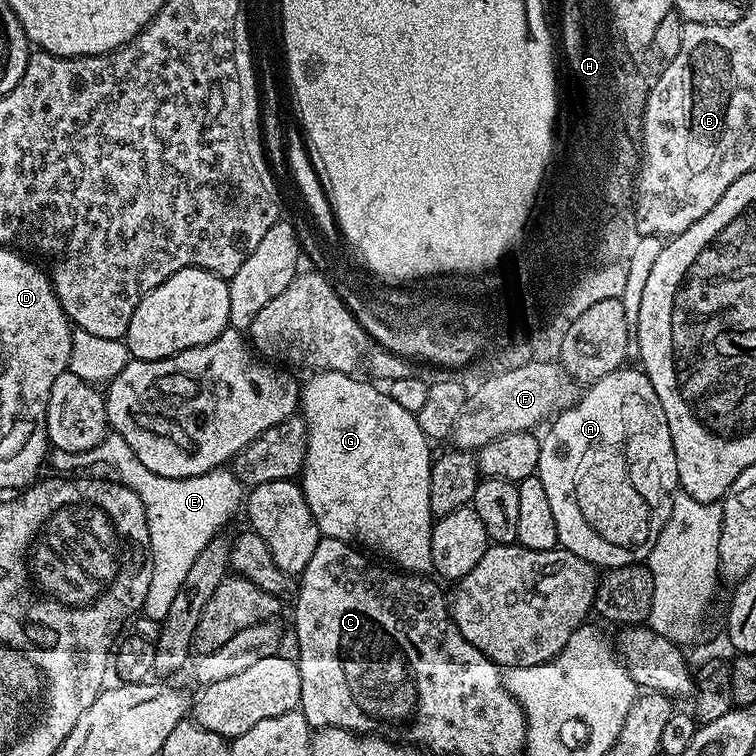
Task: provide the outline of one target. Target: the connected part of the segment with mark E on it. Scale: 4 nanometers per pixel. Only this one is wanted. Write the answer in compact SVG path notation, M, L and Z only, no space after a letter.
M115 434L105 436L103 442L97 448L93 448L91 452L57 452L52 450L46 457L47 467L57 468L60 471L57 473L60 474L72 474L75 473L72 472L75 468L88 468L91 464L96 463L109 464L116 471L114 473L115 479L132 490L142 502L148 519L148 550L152 570L150 590L146 590L142 612L143 615L148 615L153 622L162 621L166 618L166 614L170 614L170 605L178 595L178 590L182 586L191 564L194 563L194 558L198 558L198 554L202 554L206 542L221 535L223 528L220 527L239 508L241 511L242 501L246 496L245 485L240 483L235 471L229 470L227 467L216 468L212 472L198 474L194 478L162 478L158 474L146 470L146 466L142 466L142 462L138 462L134 450L130 450L130 446L126 446L126 438Z

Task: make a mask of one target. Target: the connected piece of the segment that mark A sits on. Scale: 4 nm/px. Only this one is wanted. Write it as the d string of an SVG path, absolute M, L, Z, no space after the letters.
M639 367L619 368L616 372L606 374L605 377L589 383L586 390L588 393L585 396L583 393L576 403L563 409L547 425L547 428L549 427L548 433L543 433L540 441L536 475L539 476L542 486L546 489L550 511L554 513L554 526L558 526L559 547L565 548L567 552L572 552L578 558L596 565L597 569L600 570L617 568L627 564L638 564L647 561L650 550L654 550L654 542L658 542L658 534L662 534L662 526L666 526L666 518L670 518L670 506L674 494L680 488L680 471L674 454L674 442L670 438L670 426L666 422L666 414L662 411L662 402L658 402L658 394L654 394L654 386L650 386L648 375Z

